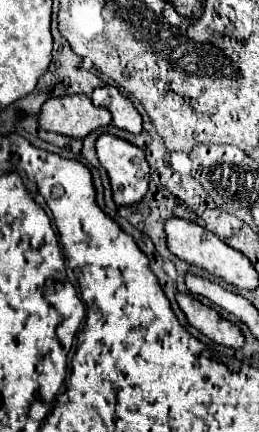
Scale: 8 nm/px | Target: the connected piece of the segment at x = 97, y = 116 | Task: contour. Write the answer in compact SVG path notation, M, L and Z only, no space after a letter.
M66 95L48 99L42 105L40 127L68 137L86 137L94 129L112 123L112 113L96 107L86 95Z

